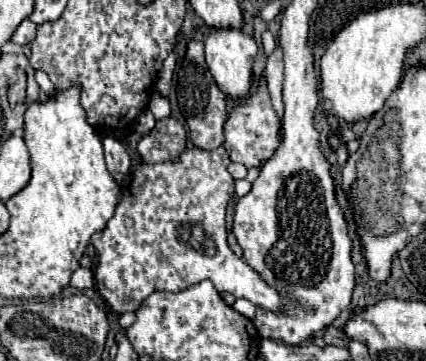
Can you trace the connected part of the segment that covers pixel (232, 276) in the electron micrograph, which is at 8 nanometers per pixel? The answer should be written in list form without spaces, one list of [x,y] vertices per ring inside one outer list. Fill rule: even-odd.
[[[223,146],[215,150],[185,148],[177,160],[131,166],[131,182],[123,190],[113,218],[103,232],[91,236],[99,258],[97,290],[117,314],[135,312],[153,292],[183,292],[201,280],[211,280],[219,292],[247,298],[255,306],[281,310],[279,292],[263,284],[227,244],[225,208],[233,194],[227,166],[229,156]]]

